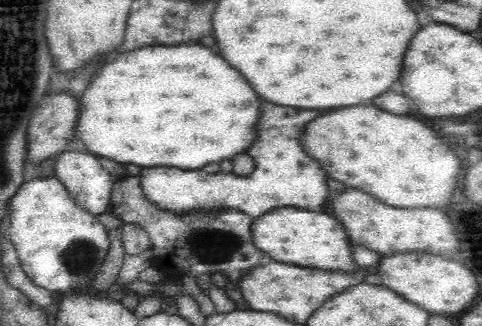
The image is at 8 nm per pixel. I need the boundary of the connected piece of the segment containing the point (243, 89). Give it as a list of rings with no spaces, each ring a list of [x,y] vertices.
[[[184,45],[184,47],[152,47],[150,51],[148,49],[142,49],[142,51],[138,51],[138,53],[124,53],[124,55],[118,55],[114,61],[110,61],[110,63],[106,63],[106,65],[102,65],[102,69],[100,69],[100,75],[96,75],[92,81],[90,81],[90,85],[81,92],[82,95],[78,97],[78,103],[80,103],[80,113],[78,113],[78,119],[76,119],[76,125],[72,127],[72,139],[80,139],[82,143],[84,143],[84,147],[86,147],[86,151],[88,153],[92,153],[92,155],[96,155],[97,158],[110,159],[110,161],[116,161],[116,163],[124,163],[124,165],[138,165],[138,167],[162,167],[162,165],[166,165],[166,167],[184,167],[184,169],[198,169],[198,167],[202,167],[202,165],[206,165],[206,163],[212,163],[212,161],[222,161],[222,159],[228,159],[228,157],[232,157],[232,155],[236,155],[236,153],[242,153],[246,147],[248,147],[248,143],[250,143],[250,139],[252,139],[252,127],[254,127],[254,121],[256,121],[256,117],[258,117],[258,99],[256,99],[256,95],[252,93],[252,89],[244,83],[244,79],[232,69],[232,67],[228,67],[228,63],[224,63],[224,59],[220,59],[218,55],[214,55],[212,51],[208,51],[206,47],[198,47],[198,45]]]

